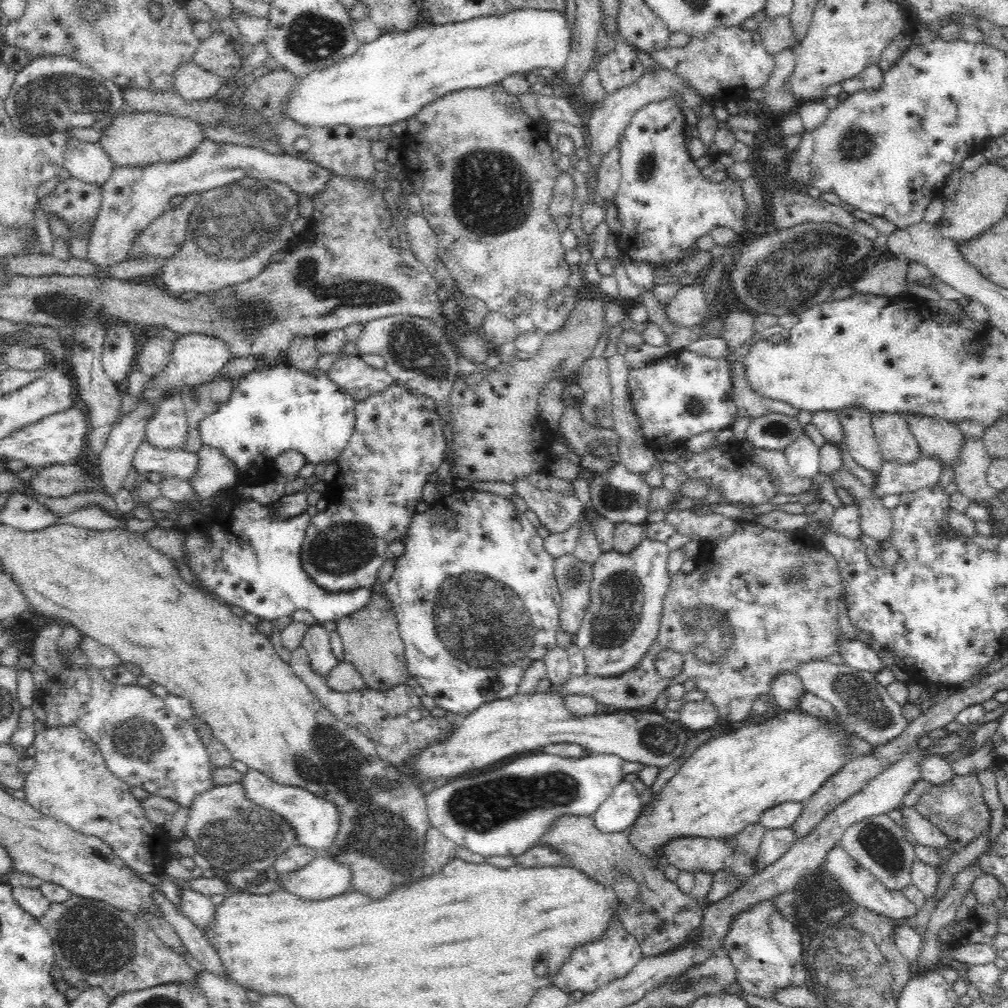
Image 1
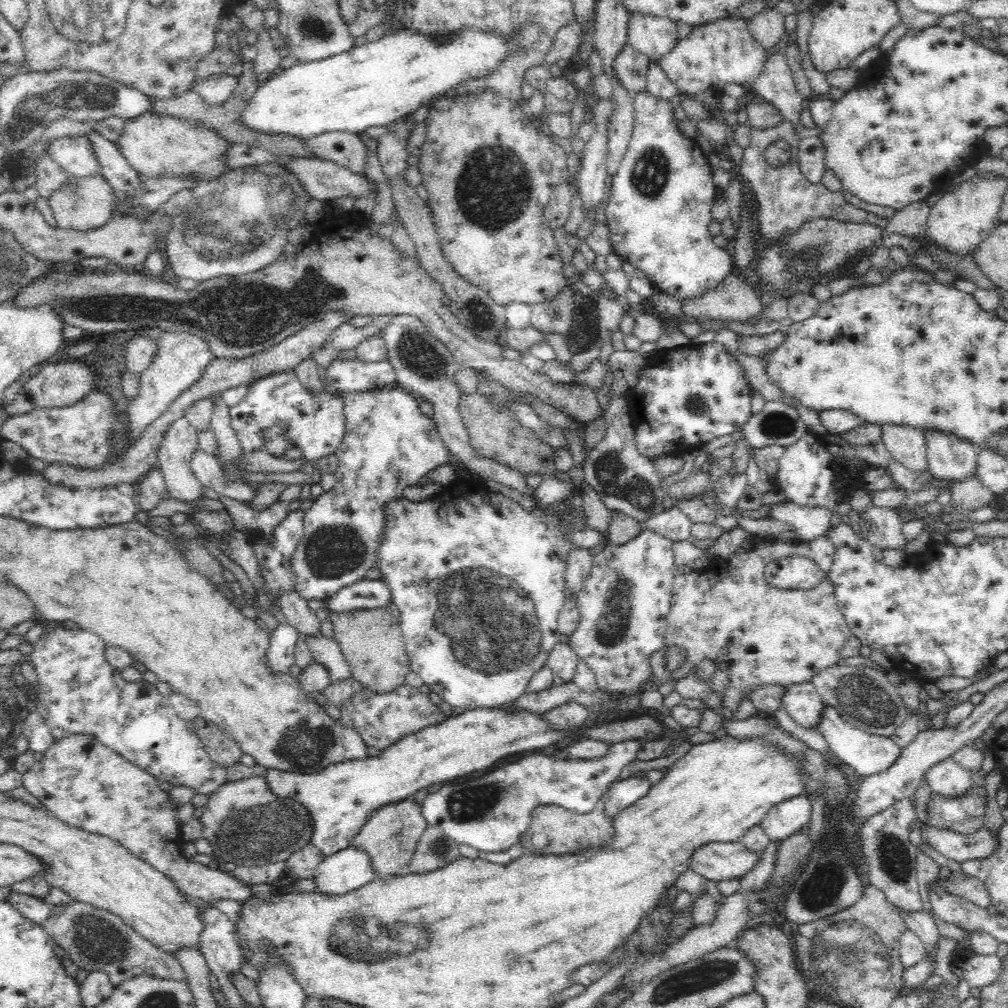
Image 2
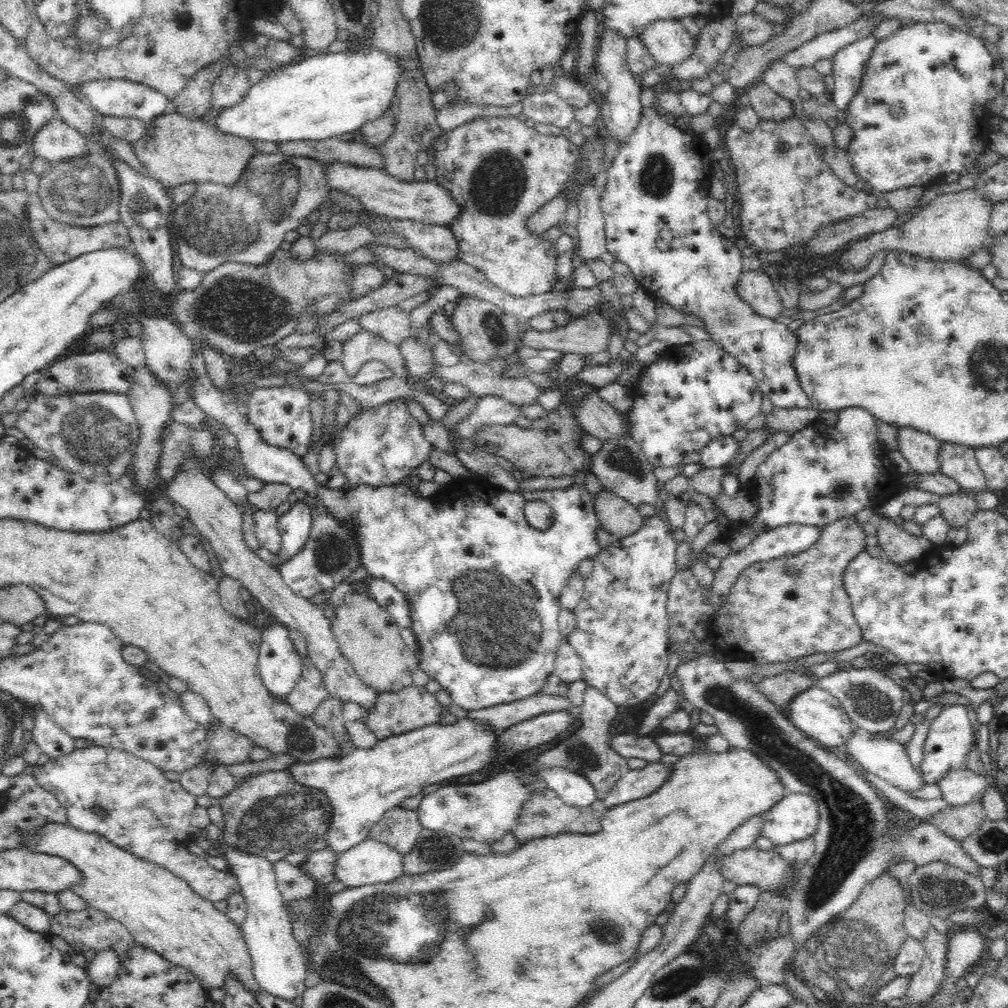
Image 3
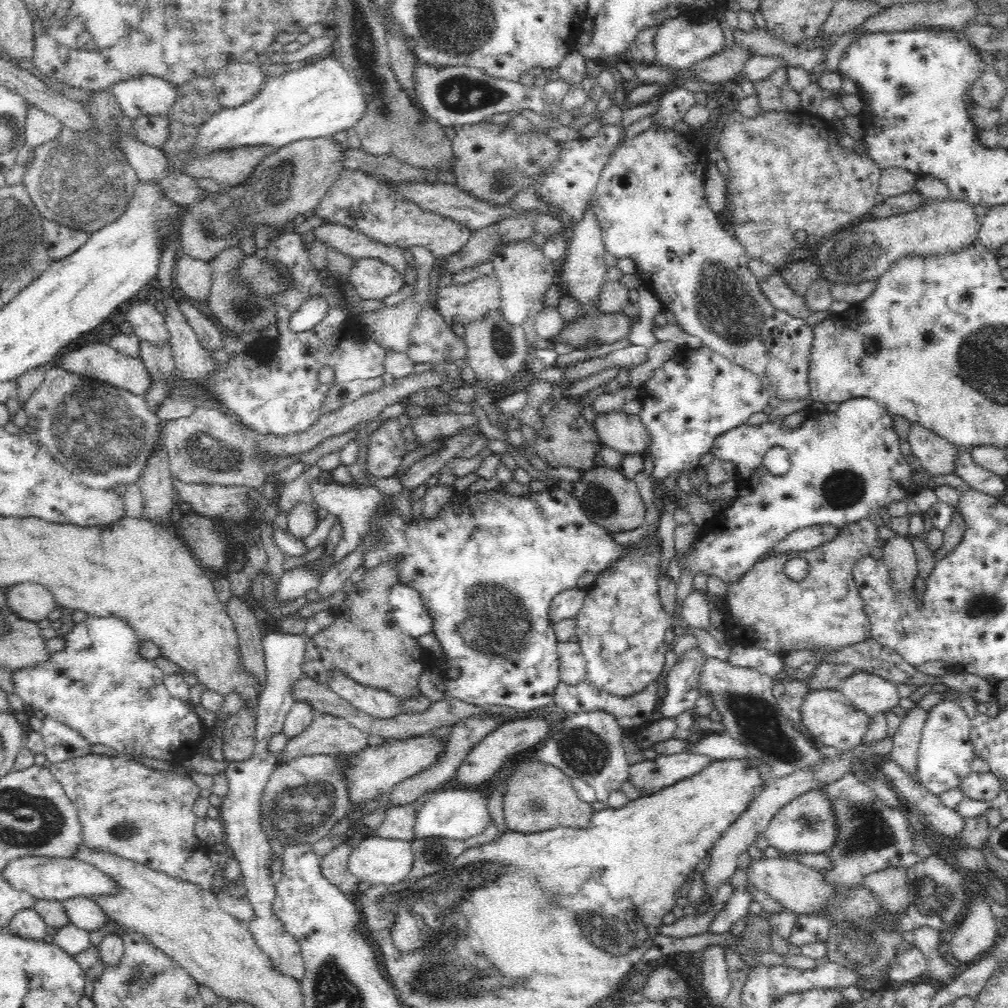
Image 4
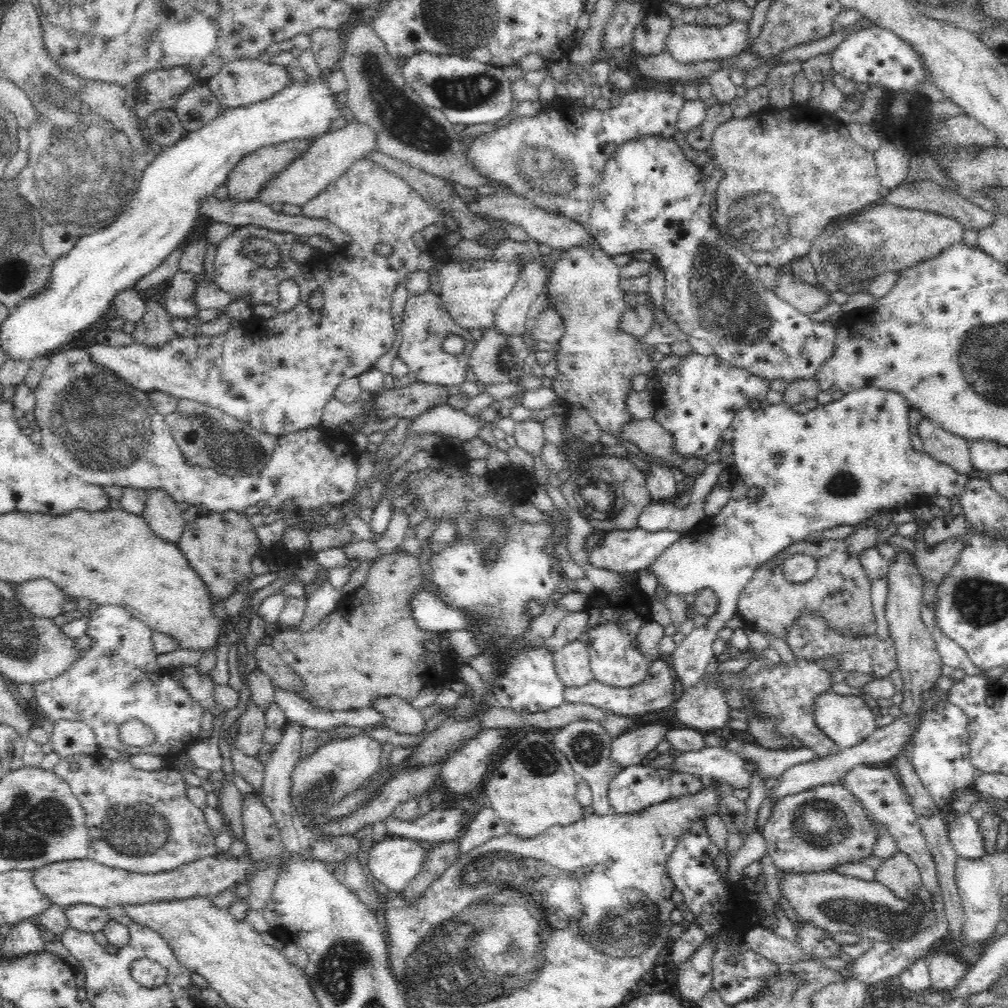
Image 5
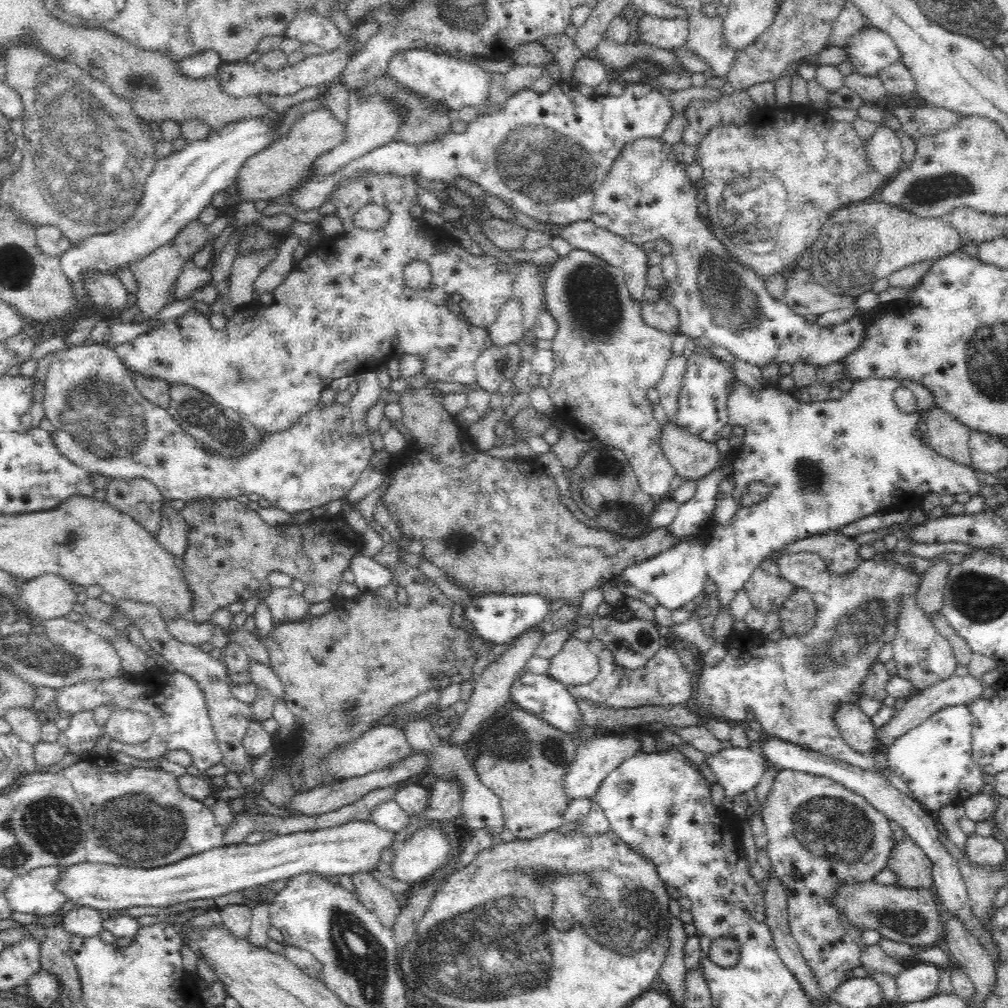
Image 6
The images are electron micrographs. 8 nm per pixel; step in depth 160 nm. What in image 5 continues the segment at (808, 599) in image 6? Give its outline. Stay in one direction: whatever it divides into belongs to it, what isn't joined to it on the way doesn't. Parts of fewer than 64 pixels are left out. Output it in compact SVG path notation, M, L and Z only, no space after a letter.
M804 610L794 623L795 626L789 629L786 642L793 654L799 658L824 660L828 656L837 656L839 668L843 671L856 671L873 678L888 677L894 670L898 670L896 648L892 641L880 640L876 634L860 638L838 635L826 625L826 621L817 612L811 610Z

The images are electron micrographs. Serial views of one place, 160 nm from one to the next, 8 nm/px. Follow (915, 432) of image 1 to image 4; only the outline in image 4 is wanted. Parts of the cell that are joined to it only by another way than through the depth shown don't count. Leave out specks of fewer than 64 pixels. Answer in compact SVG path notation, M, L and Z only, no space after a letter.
M958 447L953 473L960 476L970 488L994 497L1006 494L1007 488L1001 476L978 466L970 449Z

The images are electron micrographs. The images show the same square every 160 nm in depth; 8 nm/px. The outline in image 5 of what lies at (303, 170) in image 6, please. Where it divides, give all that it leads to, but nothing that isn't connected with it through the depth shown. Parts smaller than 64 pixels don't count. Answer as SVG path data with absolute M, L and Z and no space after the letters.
M314 136L314 138L300 138L300 140L263 147L242 158L236 168L232 168L226 179L225 185L229 191L228 199L234 199L234 201L257 200L258 193L265 187L265 184L276 173L281 173L281 170L288 168L294 160L298 160L302 154L306 154L308 146L316 137L318 136Z

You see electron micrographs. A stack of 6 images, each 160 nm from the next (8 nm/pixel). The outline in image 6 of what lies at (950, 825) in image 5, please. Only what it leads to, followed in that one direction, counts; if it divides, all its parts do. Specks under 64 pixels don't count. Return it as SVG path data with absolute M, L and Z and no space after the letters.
M973 833L966 837L964 844L965 856L973 865L994 866L1005 861L1006 845L995 840L991 836L981 836L978 833Z

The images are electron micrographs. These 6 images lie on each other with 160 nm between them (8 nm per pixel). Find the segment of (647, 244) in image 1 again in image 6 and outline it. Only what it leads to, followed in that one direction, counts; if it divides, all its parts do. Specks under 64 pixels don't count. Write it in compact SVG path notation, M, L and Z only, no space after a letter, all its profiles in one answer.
M660 137L639 138L638 140L632 141L627 146L624 146L624 150L620 152L620 155L618 158L616 158L614 164L612 164L609 174L604 178L604 182L601 184L598 190L596 190L594 204L589 220L592 221L596 226L609 230L610 232L625 238L628 242L637 244L638 246L643 245L645 242L650 242L651 240L658 240L658 238L668 240L668 244L671 246L670 254L676 260L678 272L676 272L676 277L663 287L662 297L664 297L665 300L678 311L678 330L691 338L708 338L708 340L711 340L714 344L717 344L717 346L727 348L730 351L730 354L737 359L744 360L744 362L750 362L750 364L754 364L754 366L759 366L760 368L762 368L762 366L768 366L768 364L784 364L784 362L787 362L790 364L790 366L794 366L796 362L800 361L807 362L812 366L823 367L828 366L828 364L841 361L844 357L847 357L848 354L853 353L854 350L860 346L860 343L863 343L866 335L864 334L865 328L864 323L861 320L861 316L849 318L843 324L829 325L824 327L818 325L818 323L808 323L803 316L792 312L792 309L790 309L790 307L780 299L773 298L768 293L768 289L765 287L765 280L762 279L762 277L758 277L758 275L756 275L756 271L740 263L740 261L738 261L734 255L730 255L728 249L726 249L726 245L720 242L716 236L714 236L714 233L712 233L712 231L709 229L709 223L706 218L702 217L702 215L698 213L698 206L700 206L701 199L702 194L700 187L690 181L690 178L686 173L686 166L682 164L682 162L678 161L673 148L664 143Z

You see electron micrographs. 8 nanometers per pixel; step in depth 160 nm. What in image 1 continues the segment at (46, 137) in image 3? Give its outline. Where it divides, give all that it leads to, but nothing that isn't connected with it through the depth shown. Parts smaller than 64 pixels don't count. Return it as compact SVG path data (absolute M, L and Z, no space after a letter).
M70 138L65 149L64 168L71 176L88 184L103 185L115 165L99 144Z

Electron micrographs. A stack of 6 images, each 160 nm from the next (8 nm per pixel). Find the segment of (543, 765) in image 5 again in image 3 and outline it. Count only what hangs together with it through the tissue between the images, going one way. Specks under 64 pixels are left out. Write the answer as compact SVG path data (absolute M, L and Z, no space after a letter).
M542 788L542 790L532 790L530 798L524 802L520 816L516 820L513 835L518 842L530 842L534 838L546 838L554 834L596 834L602 827L602 816L608 808L600 799L600 808L576 808L568 806L564 801L551 789Z

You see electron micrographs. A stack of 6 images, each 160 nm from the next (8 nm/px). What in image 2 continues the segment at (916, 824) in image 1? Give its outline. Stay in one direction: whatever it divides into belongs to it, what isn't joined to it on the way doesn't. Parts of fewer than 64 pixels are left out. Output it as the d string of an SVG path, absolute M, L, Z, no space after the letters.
M927 822L922 823L920 832L922 840L936 852L959 863L989 857L996 850L999 841L997 832L990 832L985 826L966 835L940 829Z

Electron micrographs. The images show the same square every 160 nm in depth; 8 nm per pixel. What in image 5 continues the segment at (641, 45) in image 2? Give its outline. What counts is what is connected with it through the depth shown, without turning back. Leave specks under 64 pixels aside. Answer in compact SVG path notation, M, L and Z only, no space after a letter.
M674 21L672 32L666 38L666 51L674 60L684 64L703 61L718 61L740 55L748 40L750 21L732 21L727 26L696 26Z

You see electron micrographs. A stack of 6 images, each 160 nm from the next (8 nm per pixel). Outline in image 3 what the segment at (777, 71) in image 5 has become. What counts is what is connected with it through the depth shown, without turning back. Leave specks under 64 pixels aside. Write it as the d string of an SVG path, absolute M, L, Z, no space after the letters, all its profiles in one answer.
M760 82L746 89L750 105L759 120L784 120L793 116L793 106L786 98L774 93L768 85Z

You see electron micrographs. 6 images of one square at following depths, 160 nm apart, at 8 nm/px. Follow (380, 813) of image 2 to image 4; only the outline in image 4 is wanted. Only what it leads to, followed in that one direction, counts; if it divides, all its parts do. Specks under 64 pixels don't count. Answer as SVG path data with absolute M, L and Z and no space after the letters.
M412 804L392 806L385 812L385 819L372 832L372 837L389 838L390 840L414 841L414 824L416 810Z

